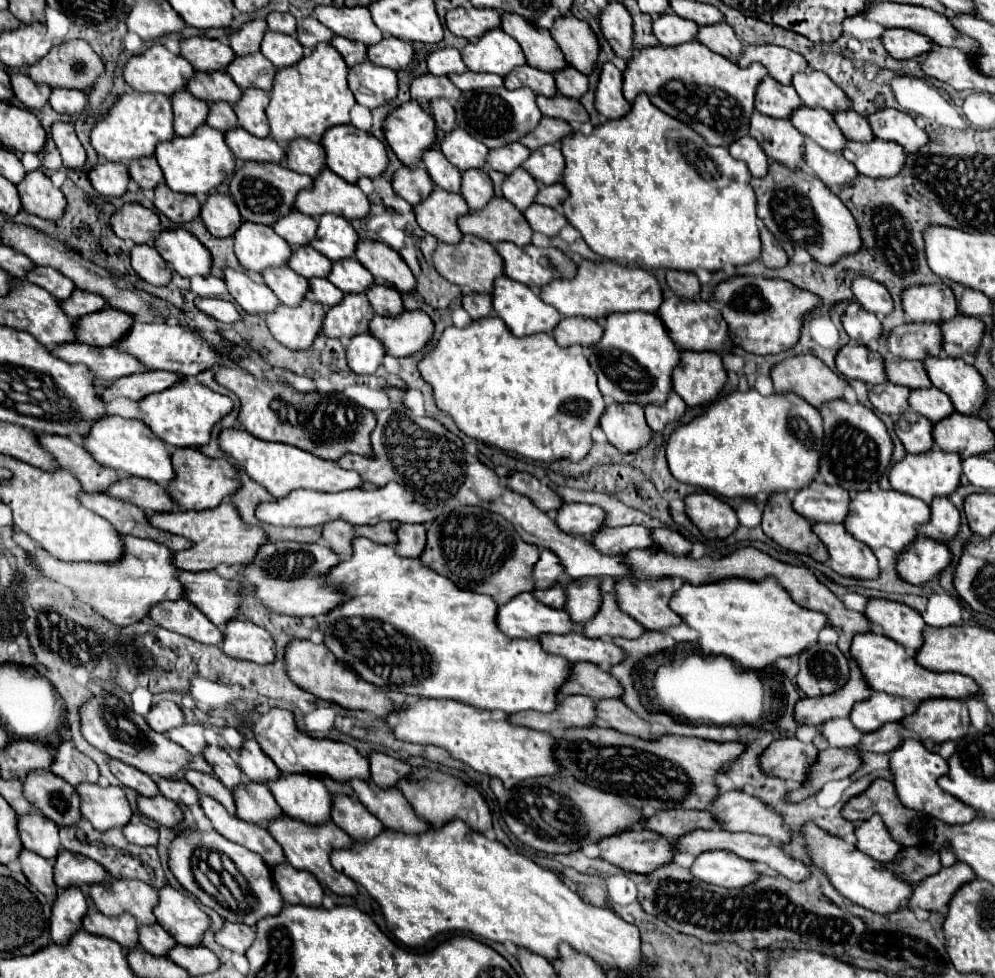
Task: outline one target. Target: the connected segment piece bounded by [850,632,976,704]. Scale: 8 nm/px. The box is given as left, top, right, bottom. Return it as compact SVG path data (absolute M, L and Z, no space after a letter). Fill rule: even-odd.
M868 632L868 634L856 634L852 648L850 648L852 658L858 662L866 682L870 684L872 690L880 690L886 694L894 696L904 696L914 700L916 704L928 700L928 698L954 698L954 700L968 700L972 694L976 694L976 682L964 674L956 672L932 672L916 662L914 654L908 654L904 646L898 642L886 638L884 634Z

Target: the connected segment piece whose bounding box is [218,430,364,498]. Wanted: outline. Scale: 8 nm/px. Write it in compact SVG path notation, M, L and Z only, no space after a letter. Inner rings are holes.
M222 430L218 442L220 448L228 452L234 460L238 460L240 466L246 470L246 474L258 484L262 484L274 498L284 498L298 488L312 488L318 492L340 492L340 490L352 490L364 486L364 480L352 470L344 470L334 462L322 460L290 444L260 440L246 430Z

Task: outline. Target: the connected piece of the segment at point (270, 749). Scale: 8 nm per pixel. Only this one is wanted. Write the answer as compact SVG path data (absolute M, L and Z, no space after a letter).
M268 708L266 712L254 710L248 718L244 718L244 726L254 734L254 740L260 744L264 754L276 764L282 774L308 772L314 776L330 776L338 782L348 782L352 778L362 778L370 782L368 760L360 756L350 744L336 740L318 740L298 730L294 712L284 708Z

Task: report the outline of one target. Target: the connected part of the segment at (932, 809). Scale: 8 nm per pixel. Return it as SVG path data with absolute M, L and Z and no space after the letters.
M906 738L898 750L890 752L890 770L894 774L894 786L898 790L898 796L906 808L912 808L926 816L932 816L940 822L946 822L948 826L968 824L974 818L978 818L976 810L972 810L970 806L966 806L964 802L960 802L958 798L954 798L952 794L944 792L938 786L938 778L948 774L948 762L940 754L926 750L922 742Z

